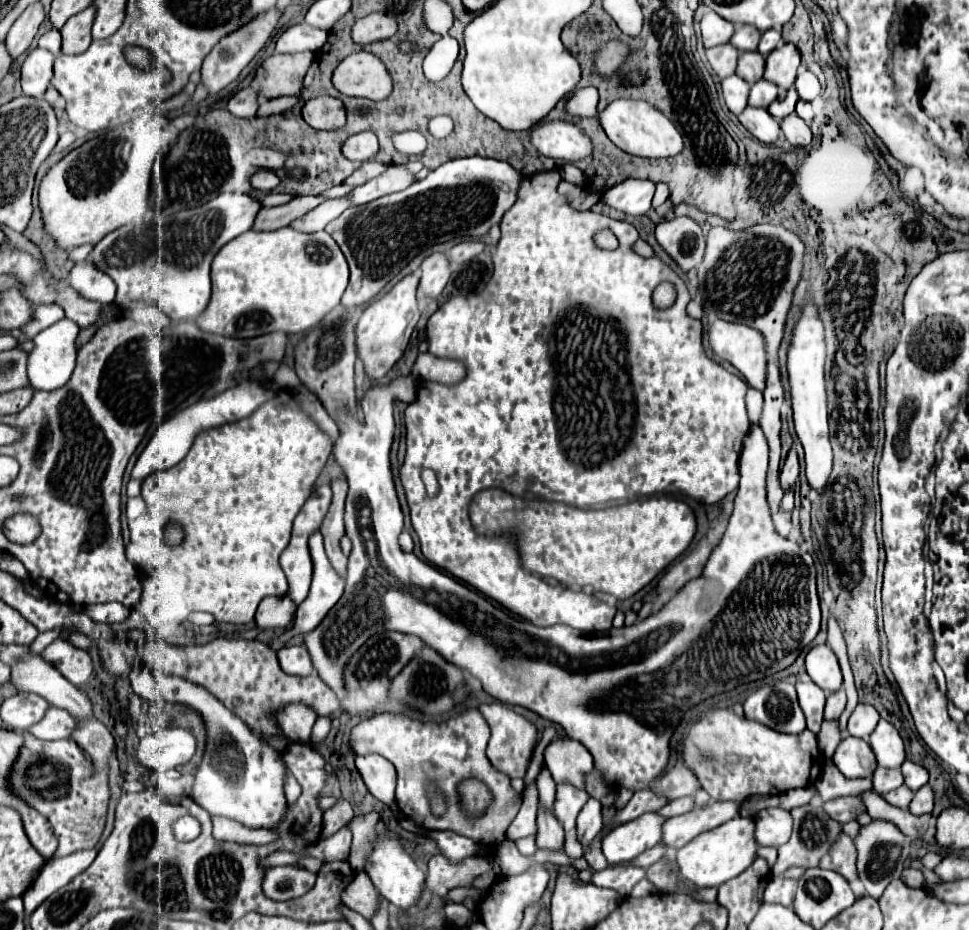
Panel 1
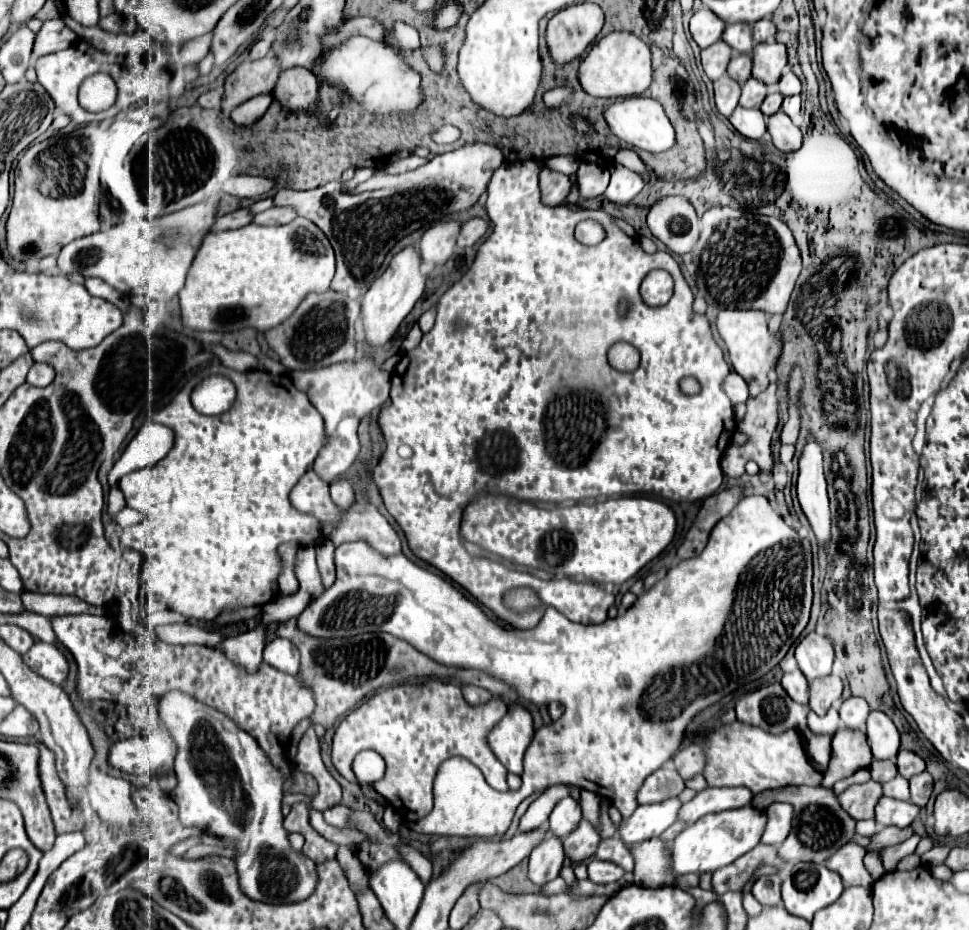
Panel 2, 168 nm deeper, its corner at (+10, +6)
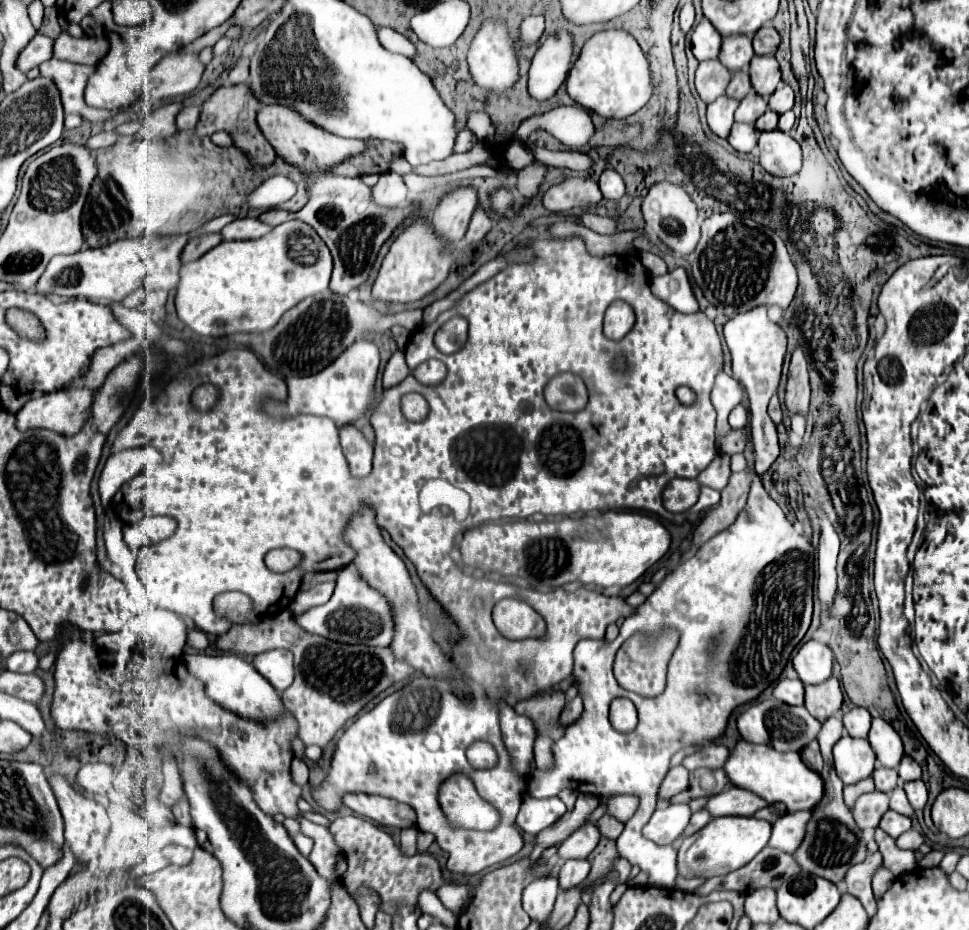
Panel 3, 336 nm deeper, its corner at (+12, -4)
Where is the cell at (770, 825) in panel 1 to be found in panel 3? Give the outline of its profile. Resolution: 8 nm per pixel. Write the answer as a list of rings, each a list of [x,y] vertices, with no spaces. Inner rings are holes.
[[[788,812],[776,820],[772,826],[772,836],[768,846],[784,850],[788,854],[796,852],[796,846],[800,846],[800,840],[804,840],[804,828],[808,820],[812,818],[812,812]]]

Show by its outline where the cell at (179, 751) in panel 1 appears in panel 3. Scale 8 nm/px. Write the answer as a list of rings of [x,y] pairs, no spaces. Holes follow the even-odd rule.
[[[86,764],[76,774],[76,784],[84,794],[100,794],[108,788],[116,776],[116,770],[108,764]]]

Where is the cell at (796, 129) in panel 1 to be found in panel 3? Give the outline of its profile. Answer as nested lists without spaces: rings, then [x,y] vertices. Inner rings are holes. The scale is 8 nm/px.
[[[762,132],[758,138],[760,148],[760,166],[772,176],[792,176],[802,166],[802,150],[800,144],[780,132]]]

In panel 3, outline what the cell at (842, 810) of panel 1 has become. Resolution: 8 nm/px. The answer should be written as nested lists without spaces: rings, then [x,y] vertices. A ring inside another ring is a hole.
[[[870,792],[870,794],[862,794],[856,800],[856,806],[852,810],[854,820],[858,824],[860,830],[868,830],[868,828],[876,828],[880,818],[884,816],[884,812],[888,810],[888,794],[884,792]]]

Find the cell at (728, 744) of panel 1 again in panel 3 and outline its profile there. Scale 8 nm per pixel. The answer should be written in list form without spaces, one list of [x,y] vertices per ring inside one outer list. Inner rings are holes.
[[[740,740],[732,750],[728,762],[724,764],[724,770],[730,778],[730,784],[752,790],[768,804],[780,802],[788,808],[788,812],[812,810],[824,794],[824,782],[820,774],[812,772],[796,752],[778,752],[766,744],[750,744],[746,740]]]

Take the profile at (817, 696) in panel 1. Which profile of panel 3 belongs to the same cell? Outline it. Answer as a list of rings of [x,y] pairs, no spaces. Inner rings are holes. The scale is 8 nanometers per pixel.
[[[780,680],[774,688],[774,696],[780,702],[802,706],[804,704],[804,684],[800,680]]]

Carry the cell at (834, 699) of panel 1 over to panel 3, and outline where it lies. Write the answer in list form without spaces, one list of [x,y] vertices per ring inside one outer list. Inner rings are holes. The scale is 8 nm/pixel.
[[[834,676],[822,684],[804,684],[804,690],[804,706],[820,722],[828,720],[842,706],[842,688]]]

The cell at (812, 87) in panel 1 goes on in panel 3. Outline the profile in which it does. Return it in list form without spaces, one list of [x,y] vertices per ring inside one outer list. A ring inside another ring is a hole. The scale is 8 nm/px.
[[[780,84],[780,86],[776,88],[776,92],[770,96],[768,108],[770,108],[772,112],[784,114],[784,112],[792,110],[792,106],[794,106],[794,92],[792,92],[792,88],[790,88],[788,84]]]

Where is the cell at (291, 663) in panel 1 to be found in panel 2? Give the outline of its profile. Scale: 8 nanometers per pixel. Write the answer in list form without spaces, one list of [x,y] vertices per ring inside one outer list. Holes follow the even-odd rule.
[[[274,638],[264,648],[264,662],[286,674],[298,674],[300,654],[298,648],[286,638]]]

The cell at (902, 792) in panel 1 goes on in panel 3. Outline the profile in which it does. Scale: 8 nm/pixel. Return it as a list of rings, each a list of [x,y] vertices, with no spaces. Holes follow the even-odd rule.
[[[898,786],[898,788],[892,790],[892,794],[890,794],[890,808],[892,808],[894,812],[898,812],[898,814],[914,816],[914,808],[910,806],[910,802],[908,802],[902,786]]]

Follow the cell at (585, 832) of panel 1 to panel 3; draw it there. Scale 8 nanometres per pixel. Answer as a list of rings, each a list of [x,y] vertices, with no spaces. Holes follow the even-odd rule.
[[[566,860],[558,872],[558,882],[562,890],[570,890],[578,886],[590,872],[588,860]]]

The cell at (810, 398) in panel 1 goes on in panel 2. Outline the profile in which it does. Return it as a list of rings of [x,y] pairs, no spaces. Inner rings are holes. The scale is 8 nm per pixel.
[[[814,436],[806,438],[798,468],[800,468],[796,484],[798,500],[810,526],[816,532],[818,542],[824,546],[830,536],[830,510],[828,510],[828,494],[824,480],[822,448]]]

